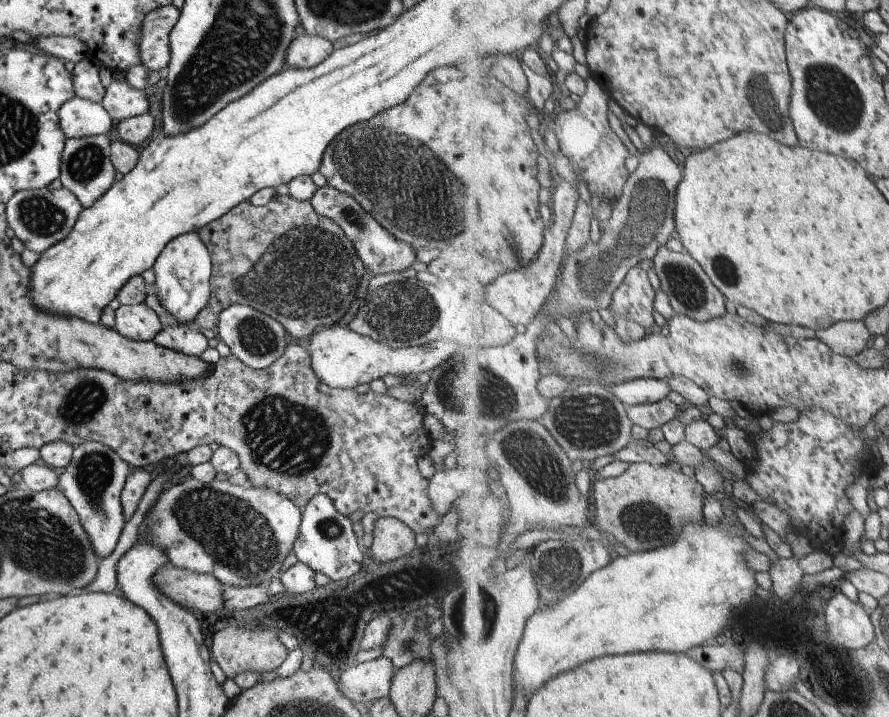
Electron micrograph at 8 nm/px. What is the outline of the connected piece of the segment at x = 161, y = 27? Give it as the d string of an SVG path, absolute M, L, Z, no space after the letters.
M163 5L150 10L140 24L138 55L140 64L147 72L164 72L170 59L168 36L178 19L179 10Z

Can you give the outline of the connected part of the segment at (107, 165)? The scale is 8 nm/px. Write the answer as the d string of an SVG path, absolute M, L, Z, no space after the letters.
M110 133L64 140L58 178L82 208L91 206L114 183L116 170L111 164L109 153Z

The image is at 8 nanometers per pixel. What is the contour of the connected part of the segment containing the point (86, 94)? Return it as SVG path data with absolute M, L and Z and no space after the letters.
M87 58L74 63L71 73L74 96L99 103L104 97L105 88L97 76L97 67Z

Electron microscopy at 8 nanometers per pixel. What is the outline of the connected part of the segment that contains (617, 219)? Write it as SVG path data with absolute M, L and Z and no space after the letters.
M655 144L655 148L652 150L645 150L644 153L640 154L638 157L638 165L631 174L629 174L629 178L627 178L627 184L625 184L625 188L623 188L623 194L619 196L619 199L615 203L614 207L611 210L611 214L609 219L607 219L601 226L601 234L599 237L598 243L589 242L583 250L579 250L579 252L575 252L575 254L566 255L565 261L562 265L562 270L559 274L559 284L556 286L556 290L559 290L559 294L557 294L557 306L559 306L559 310L575 310L577 308L577 313L580 311L590 311L590 310L598 310L604 308L610 308L613 293L615 290L622 284L624 278L626 277L627 272L636 266L639 261L642 261L647 258L654 258L657 254L657 250L659 246L664 245L666 240L670 237L670 233L673 230L676 230L676 221L675 221L675 212L676 212L676 192L681 184L683 178L683 171L681 168L671 160L671 156L667 154L664 148Z

